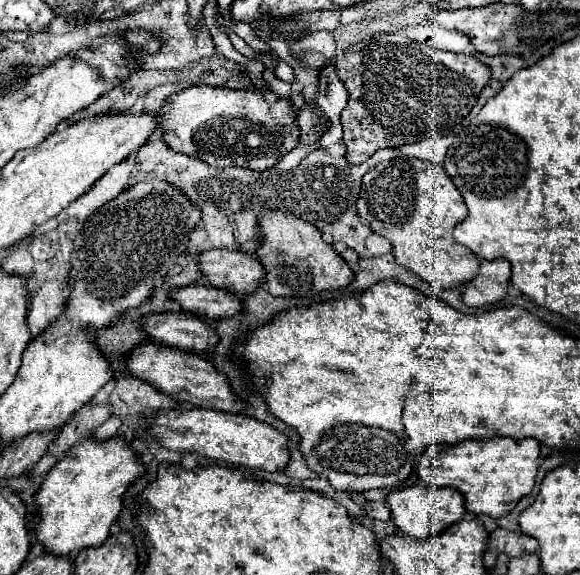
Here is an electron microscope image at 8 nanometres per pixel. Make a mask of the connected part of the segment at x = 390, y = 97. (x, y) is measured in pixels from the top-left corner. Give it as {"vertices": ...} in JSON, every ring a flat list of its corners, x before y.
{"vertices":[[377,34,365,42,363,50,351,48,341,60,335,60,335,68,349,92,349,104,343,110,341,126,343,142,347,146,347,160,351,164,365,162,381,148,395,148,429,136,449,134,471,112,477,96,491,78,489,66,467,54,453,52,453,60,411,60,411,46,407,46,407,42,399,44,397,34]]}

